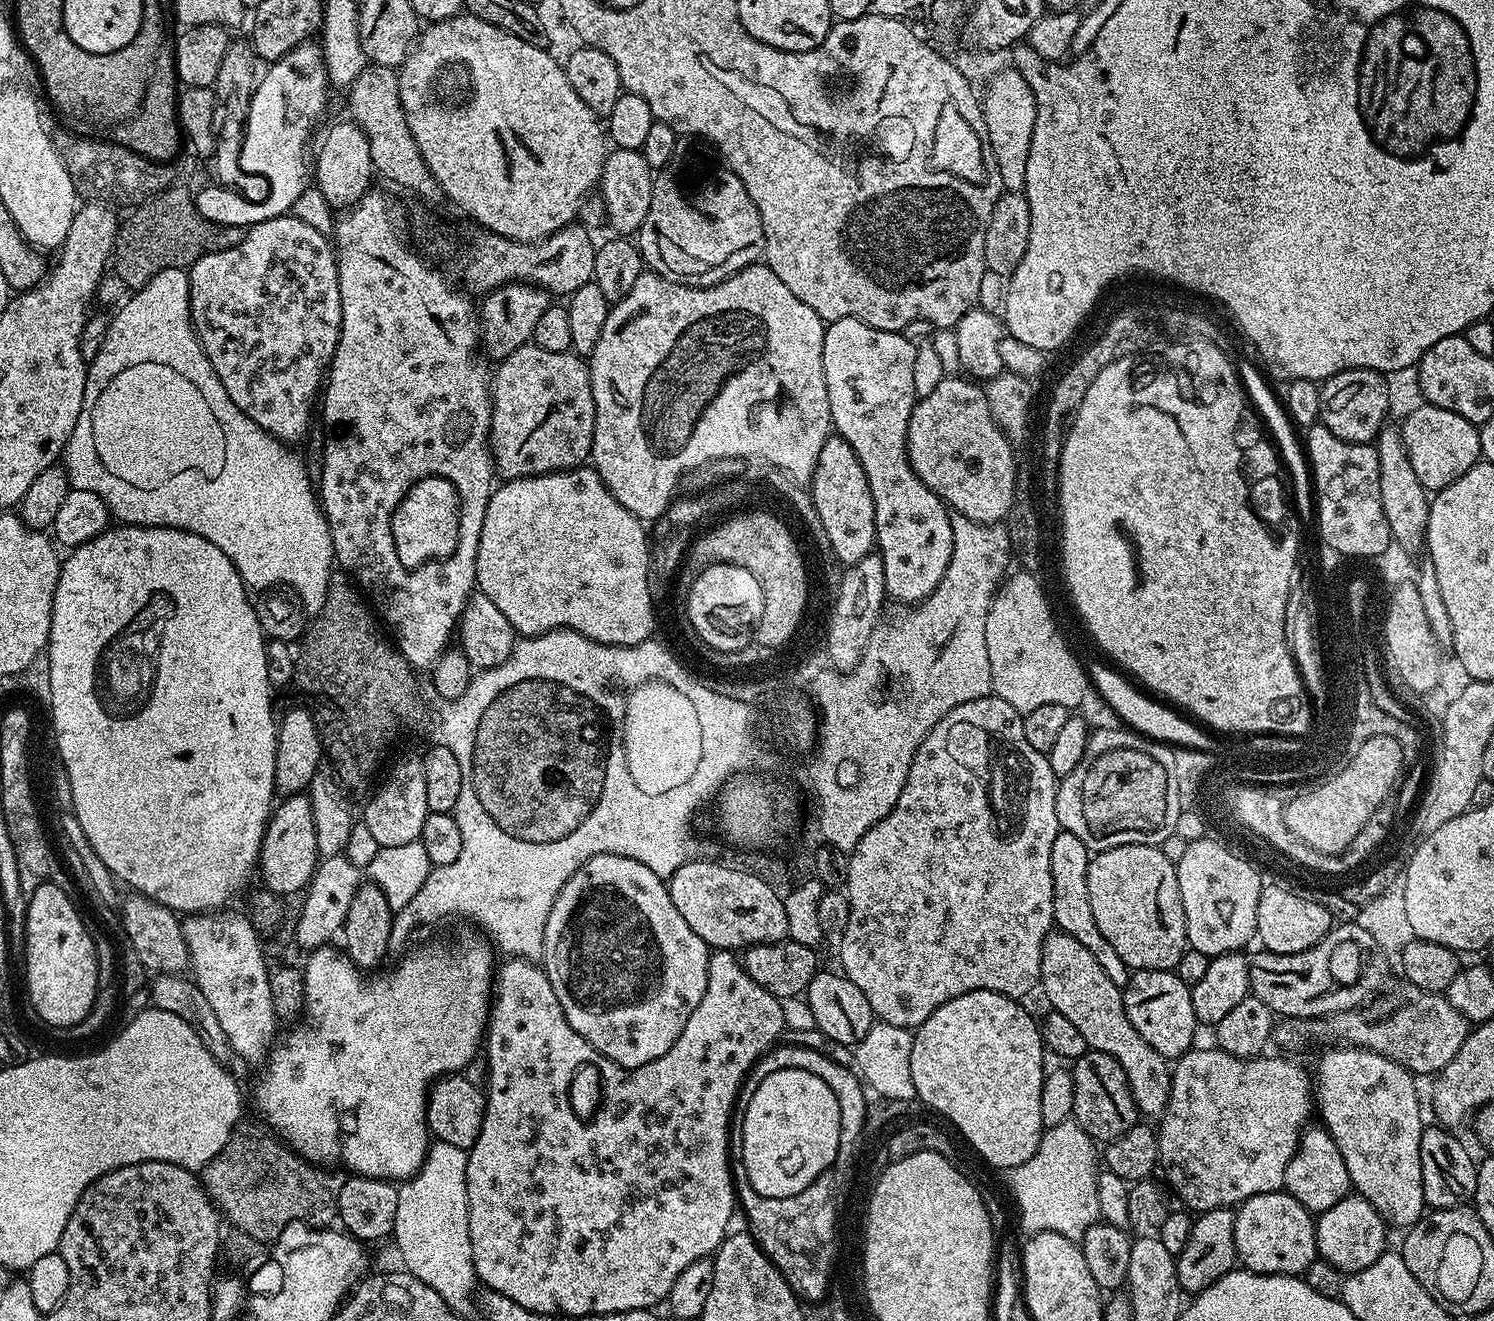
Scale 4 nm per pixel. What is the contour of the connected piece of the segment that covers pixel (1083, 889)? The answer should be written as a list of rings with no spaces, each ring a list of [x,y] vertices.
[[[1061,830],[1058,838],[1054,838],[1054,846],[1050,849],[1050,874],[1054,882],[1054,924],[1057,929],[1070,938],[1078,938],[1082,946],[1094,954],[1094,959],[1106,974],[1110,974],[1110,982],[1121,990],[1128,987],[1130,969],[1122,958],[1114,951],[1114,946],[1102,938],[1102,930],[1098,930],[1098,922],[1094,922],[1094,914],[1090,911],[1090,890],[1086,886],[1086,874],[1088,873],[1088,861],[1090,853],[1088,847],[1080,838],[1074,838],[1074,834]]]

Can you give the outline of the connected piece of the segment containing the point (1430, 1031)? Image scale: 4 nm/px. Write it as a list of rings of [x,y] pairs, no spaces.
[[[1434,992],[1412,994],[1393,1016],[1385,1020],[1367,1020],[1360,1010],[1336,1012],[1332,1016],[1314,1018],[1277,1019],[1274,1024],[1274,1044],[1285,1048],[1285,1053],[1296,1054],[1299,1048],[1311,1044],[1320,1046],[1351,1046],[1377,1052],[1398,1062],[1408,1072],[1420,1078],[1428,1078],[1440,1072],[1461,1049],[1470,1031],[1470,1022],[1461,1012],[1450,1006],[1447,995]]]

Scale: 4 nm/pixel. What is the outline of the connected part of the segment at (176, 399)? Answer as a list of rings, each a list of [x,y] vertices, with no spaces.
[[[167,268],[154,274],[141,288],[131,293],[132,297],[121,306],[108,321],[106,342],[102,342],[102,350],[88,364],[86,390],[82,402],[82,414],[78,414],[78,426],[70,434],[64,447],[62,466],[68,475],[72,488],[90,490],[90,494],[98,494],[102,502],[106,502],[109,513],[116,516],[121,525],[133,524],[143,528],[177,528],[198,534],[206,538],[206,542],[214,542],[230,558],[230,562],[244,579],[245,585],[252,590],[267,590],[273,586],[287,586],[300,595],[300,601],[309,617],[316,616],[326,602],[328,579],[332,577],[334,557],[332,555],[332,539],[328,523],[324,521],[324,509],[321,508],[314,480],[308,477],[308,468],[304,460],[296,452],[291,452],[289,445],[283,440],[276,440],[262,426],[258,426],[234,402],[230,402],[230,394],[226,394],[226,386],[218,378],[214,366],[206,358],[200,340],[192,329],[190,314],[190,282],[188,273],[183,268]]]

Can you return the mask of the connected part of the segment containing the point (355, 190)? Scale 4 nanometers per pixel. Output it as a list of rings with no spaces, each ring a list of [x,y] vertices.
[[[351,119],[340,120],[324,136],[320,149],[314,152],[314,184],[320,187],[324,200],[335,210],[347,210],[373,187],[374,169],[370,142],[364,131]]]

